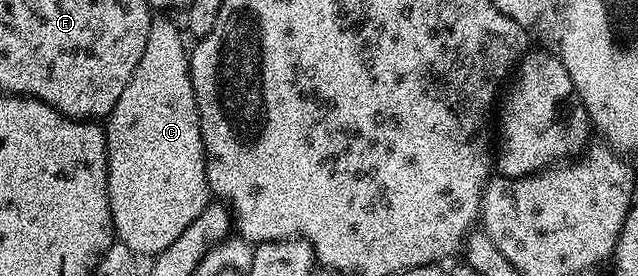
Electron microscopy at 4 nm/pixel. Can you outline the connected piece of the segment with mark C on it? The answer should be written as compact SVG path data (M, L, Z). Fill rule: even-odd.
M151 16L144 55L140 55L140 63L136 63L136 71L132 71L132 79L128 79L128 87L124 87L120 99L116 99L116 107L104 121L106 190L114 220L114 236L136 255L147 259L176 243L184 227L188 227L188 223L212 201L206 178L206 148L200 135L200 115L190 78L190 54L182 39L184 33L176 29L172 16Z

